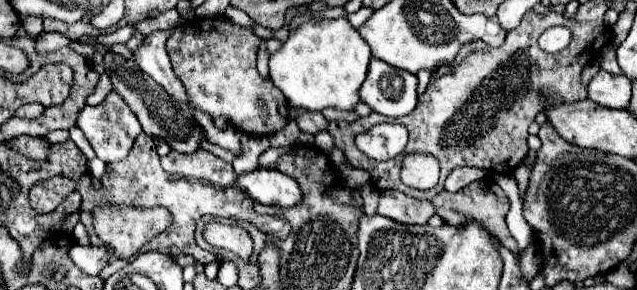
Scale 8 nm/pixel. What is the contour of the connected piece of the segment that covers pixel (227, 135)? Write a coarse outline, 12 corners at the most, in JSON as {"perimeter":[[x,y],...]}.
{"perimeter":[[193,107],[205,139],[235,157],[243,155],[241,131],[219,129],[211,115]]}

